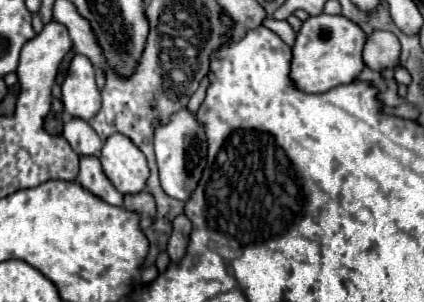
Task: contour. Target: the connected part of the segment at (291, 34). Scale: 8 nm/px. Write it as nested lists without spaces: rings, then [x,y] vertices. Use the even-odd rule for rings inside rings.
[[[266,18],[264,22],[262,22],[266,28],[270,28],[272,32],[276,32],[288,46],[294,46],[294,38],[296,38],[296,32],[292,30],[292,26],[286,22],[286,20],[282,20],[282,22],[278,22],[278,20],[274,20],[274,18]]]

